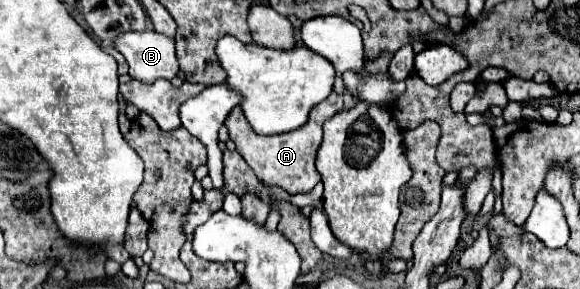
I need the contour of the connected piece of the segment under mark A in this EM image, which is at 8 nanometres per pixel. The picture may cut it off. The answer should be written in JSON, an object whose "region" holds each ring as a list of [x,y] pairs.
{"region":[[[331,93],[325,101],[315,105],[315,109],[309,115],[307,125],[303,125],[301,129],[281,133],[281,135],[255,135],[255,131],[247,125],[241,107],[235,107],[225,119],[225,127],[229,131],[229,139],[235,141],[237,151],[243,155],[243,159],[251,165],[251,169],[259,175],[259,179],[265,185],[277,185],[285,189],[289,195],[297,195],[297,193],[311,191],[321,181],[315,169],[315,155],[323,141],[323,123],[343,109],[345,109],[343,97]]]}

